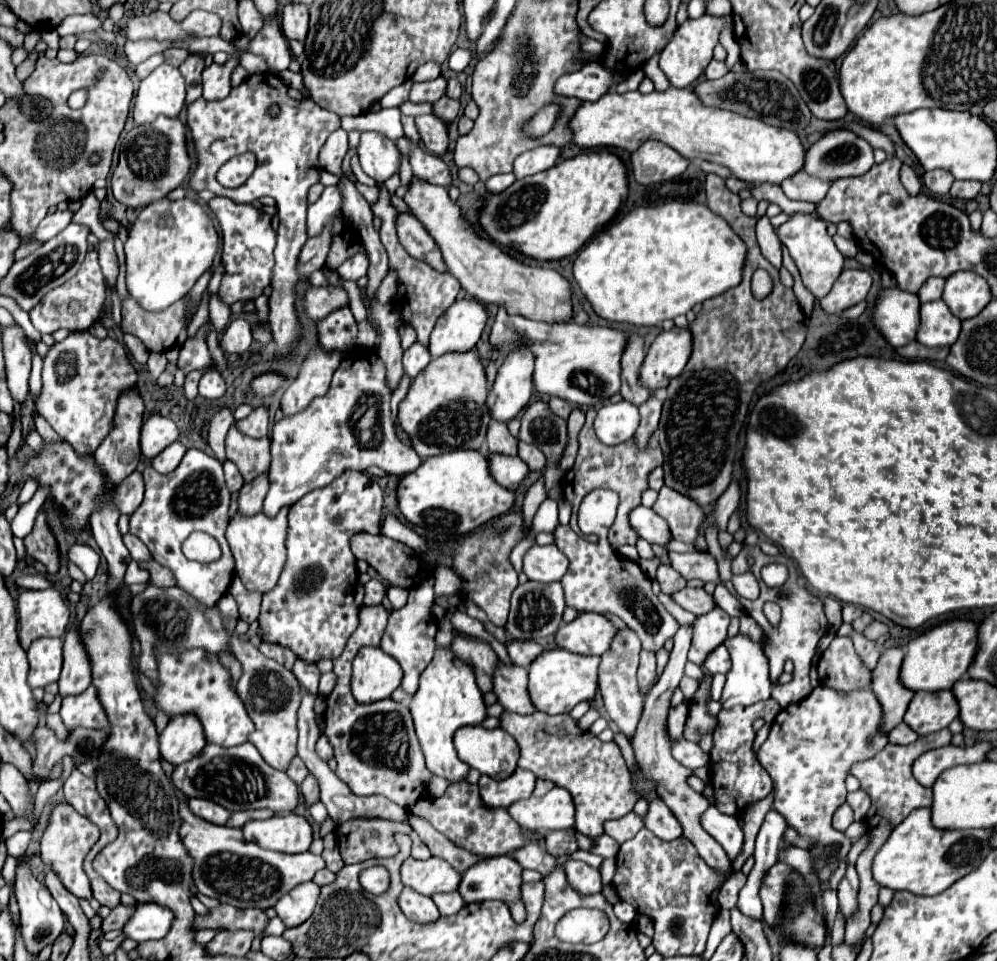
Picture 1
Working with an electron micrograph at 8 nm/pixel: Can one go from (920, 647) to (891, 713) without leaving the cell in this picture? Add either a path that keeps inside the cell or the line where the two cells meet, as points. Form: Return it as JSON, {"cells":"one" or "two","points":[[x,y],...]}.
{"cells":"two","points":[[903,647],[905,657],[902,661],[900,677],[906,687],[917,692]]}

